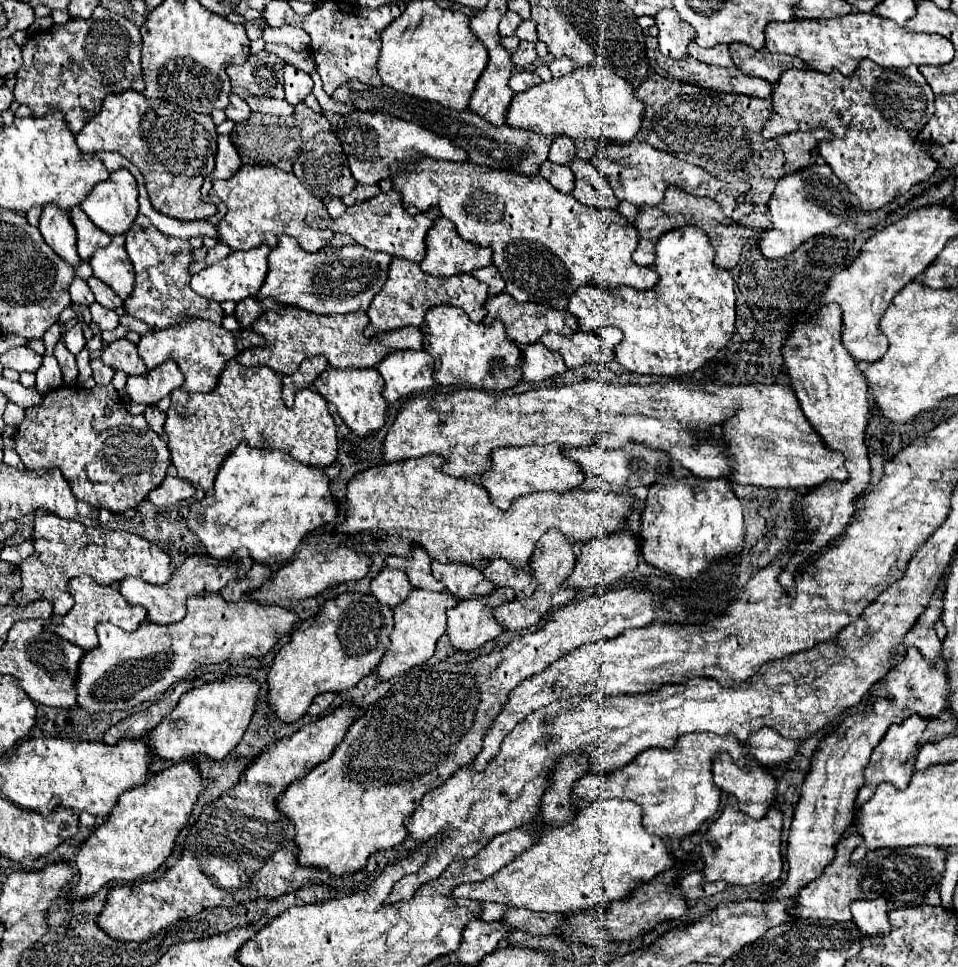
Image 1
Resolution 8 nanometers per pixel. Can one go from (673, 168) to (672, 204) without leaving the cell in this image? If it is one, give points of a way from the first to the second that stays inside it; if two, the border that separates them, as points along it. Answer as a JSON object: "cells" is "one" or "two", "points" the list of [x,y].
{"cells":"two","points":[[640,208],[660,205],[663,202],[666,190],[670,186],[680,187],[683,191],[694,196],[712,199]]}

